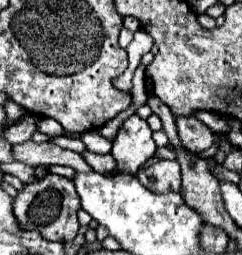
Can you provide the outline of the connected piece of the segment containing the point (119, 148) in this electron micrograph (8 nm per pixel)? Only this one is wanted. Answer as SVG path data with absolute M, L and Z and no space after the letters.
M137 114L129 116L119 134L113 140L113 158L117 162L119 172L135 174L149 158L155 156L157 146L151 138L151 128L145 120L141 120Z

